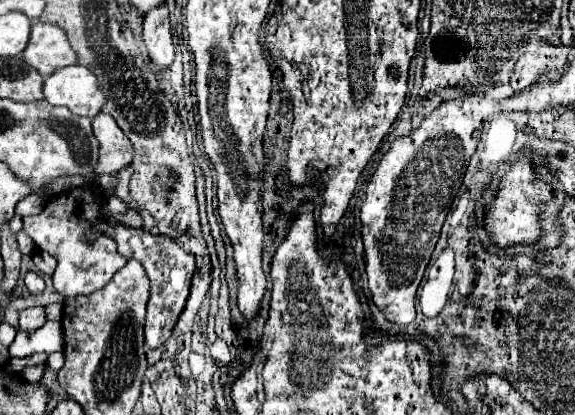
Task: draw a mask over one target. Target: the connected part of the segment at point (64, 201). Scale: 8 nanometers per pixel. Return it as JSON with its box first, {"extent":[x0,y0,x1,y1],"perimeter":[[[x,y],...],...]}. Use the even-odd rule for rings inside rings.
{"extent":[24,188,126,298],"perimeter":[[[76,188],[46,200],[46,206],[36,216],[24,216],[24,232],[38,244],[38,248],[50,252],[56,260],[54,286],[64,298],[88,296],[104,288],[112,276],[126,264],[126,258],[116,252],[116,242],[110,236],[92,230],[92,224],[102,220],[100,204],[102,196],[96,190]]]}

